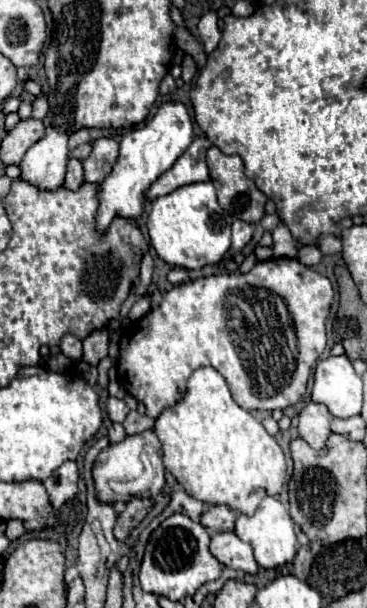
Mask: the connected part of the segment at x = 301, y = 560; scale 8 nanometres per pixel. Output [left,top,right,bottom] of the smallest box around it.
[292,546,312,580]

